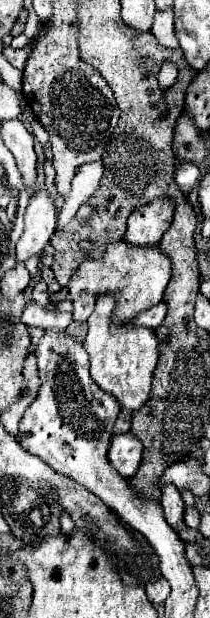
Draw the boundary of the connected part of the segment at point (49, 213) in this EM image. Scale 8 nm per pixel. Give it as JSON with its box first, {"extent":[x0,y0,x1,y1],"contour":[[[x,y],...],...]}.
{"extent":[17,189,57,263],"contour":[[[39,189],[31,199],[25,211],[25,231],[17,241],[17,263],[33,255],[43,255],[43,247],[49,243],[55,233],[57,211],[51,201],[51,195],[45,189]]]}

